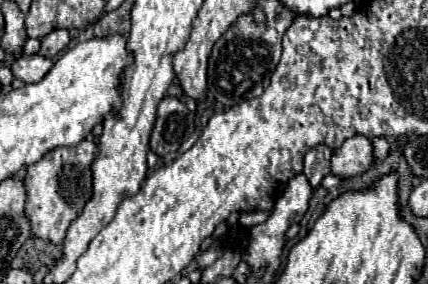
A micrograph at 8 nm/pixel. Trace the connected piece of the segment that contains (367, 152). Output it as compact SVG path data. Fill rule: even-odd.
M365 136L347 138L341 148L333 152L331 174L339 178L349 178L369 170L373 162L373 146Z

